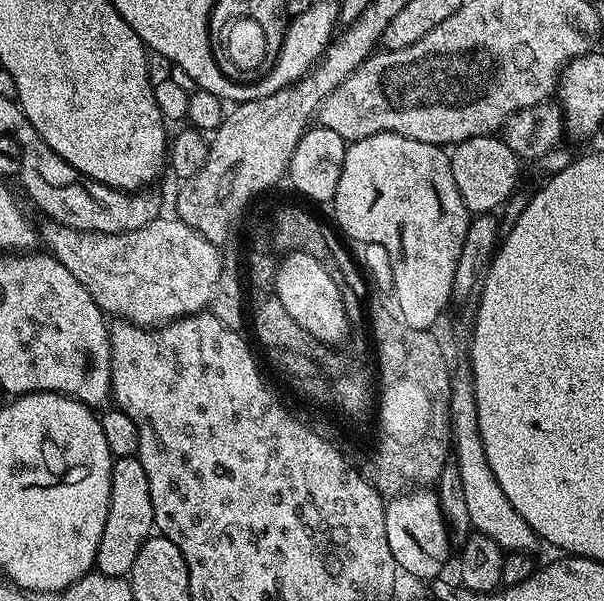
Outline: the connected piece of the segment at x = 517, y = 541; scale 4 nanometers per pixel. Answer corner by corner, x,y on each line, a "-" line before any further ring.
454,371
450,377
452,459
460,467
460,480
464,482
464,495
468,499
471,526
488,539
495,541
506,553
533,554
534,548
540,545
538,534
532,531
532,527
528,527
524,515
520,515
520,511
516,511
512,503
508,503
508,495
504,495
500,483
496,483
496,475
492,475
492,467
488,467
488,455
484,455
484,439
480,439
471,374

